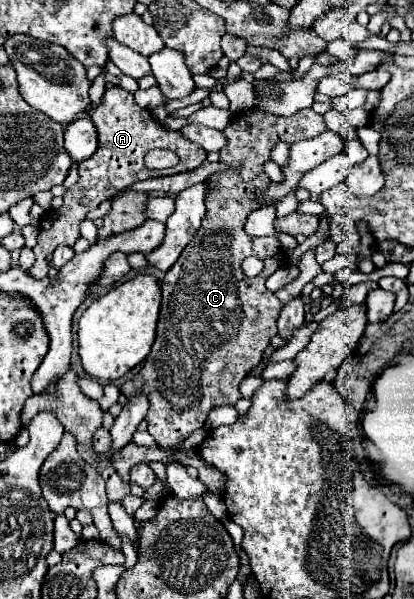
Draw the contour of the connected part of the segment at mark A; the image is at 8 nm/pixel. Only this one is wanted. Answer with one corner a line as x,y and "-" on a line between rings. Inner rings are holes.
111,87
103,93
103,99
99,105
89,105
87,113
91,121
97,127
97,139
99,147
97,151
79,163
79,181
69,187
63,195
63,205
61,209
49,209
43,213
41,223
39,223
39,237
37,245
33,247
35,251
35,265
29,269
29,275
35,279
43,279
49,273
49,263
47,257
55,251
59,245
73,247
75,241
81,237
79,235
79,225
87,217
91,209
95,209
101,201
111,199
117,191
123,191
135,181
143,179
153,179
153,177
165,177
165,175
175,175
175,173
185,173
191,169
197,169
207,153
199,145
187,141
179,131
165,129
149,109
143,109
135,103
131,93
125,93
121,87
-
153,149
169,149
179,155
177,167
163,169
163,171
153,171
145,167
145,155

